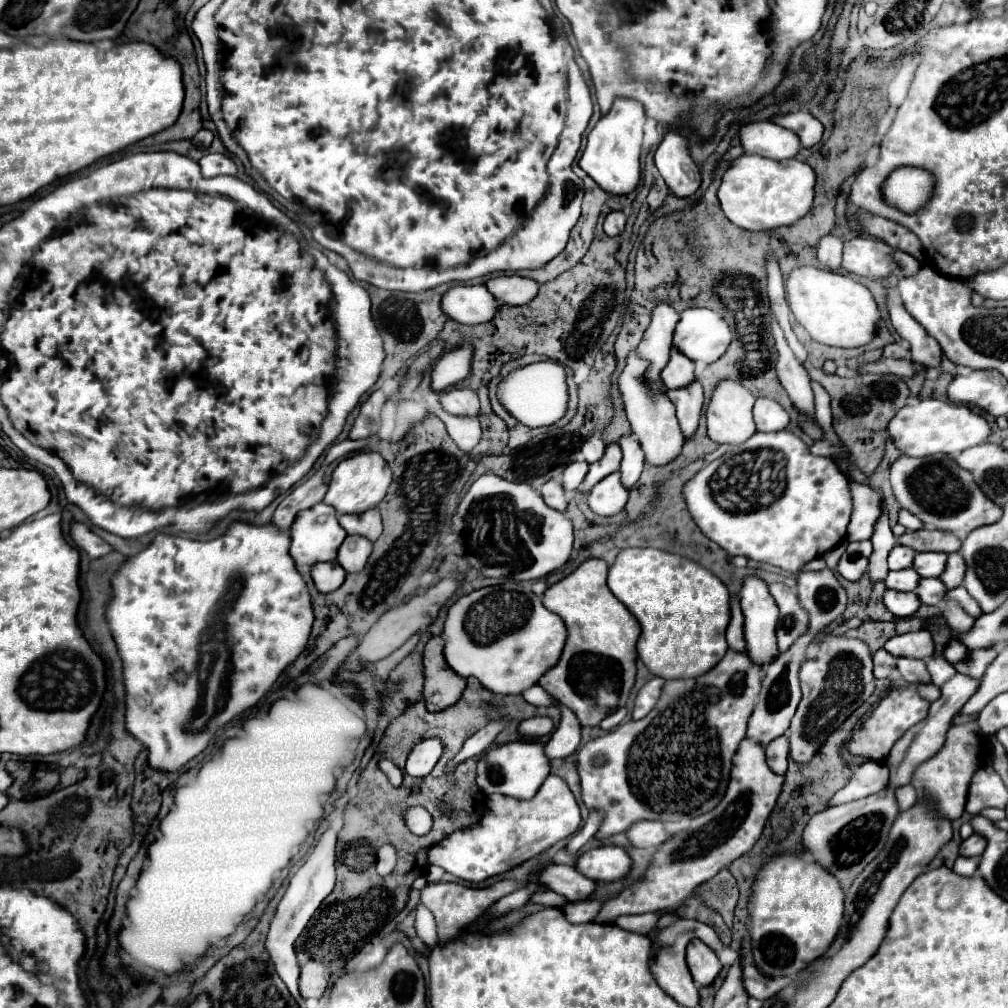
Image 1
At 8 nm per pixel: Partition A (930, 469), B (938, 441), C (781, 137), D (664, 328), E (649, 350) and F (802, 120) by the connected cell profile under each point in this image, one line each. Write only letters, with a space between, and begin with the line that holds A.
A
B
C
D E
F

